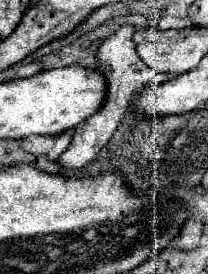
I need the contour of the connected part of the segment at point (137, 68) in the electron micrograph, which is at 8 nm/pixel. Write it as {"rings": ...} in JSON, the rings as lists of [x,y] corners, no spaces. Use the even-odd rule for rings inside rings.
{"rings":[[[122,26],[118,32],[114,32],[100,46],[98,60],[100,60],[100,72],[104,74],[104,78],[108,78],[108,96],[106,96],[104,106],[94,116],[90,116],[86,122],[76,126],[76,134],[74,134],[70,146],[60,156],[62,166],[66,166],[66,168],[82,168],[82,166],[86,166],[100,152],[100,148],[110,140],[110,136],[114,134],[114,130],[120,124],[120,120],[122,120],[122,116],[124,116],[124,112],[128,108],[128,102],[134,96],[134,92],[140,90],[142,86],[146,86],[154,78],[156,72],[150,66],[146,66],[146,62],[142,62],[142,58],[136,54],[132,34],[134,34],[132,26]]]}

